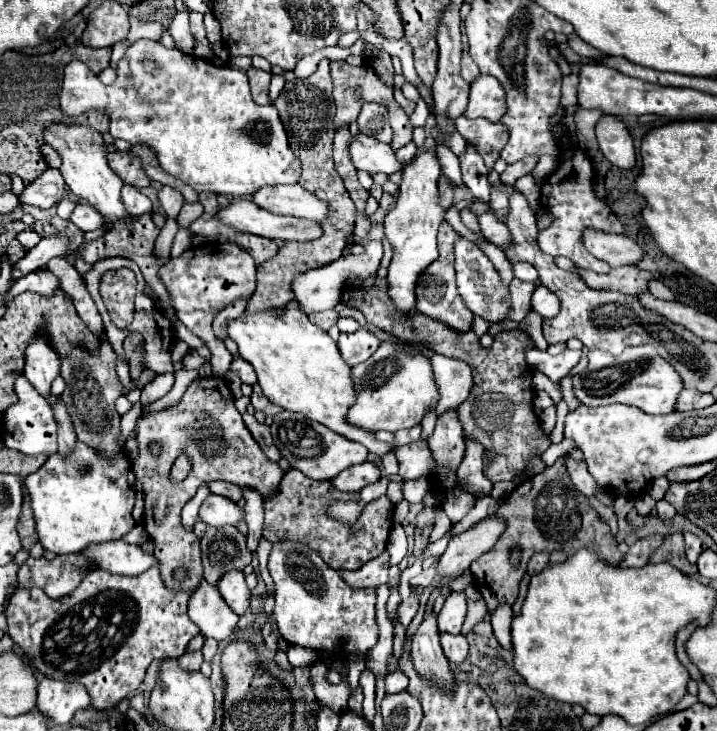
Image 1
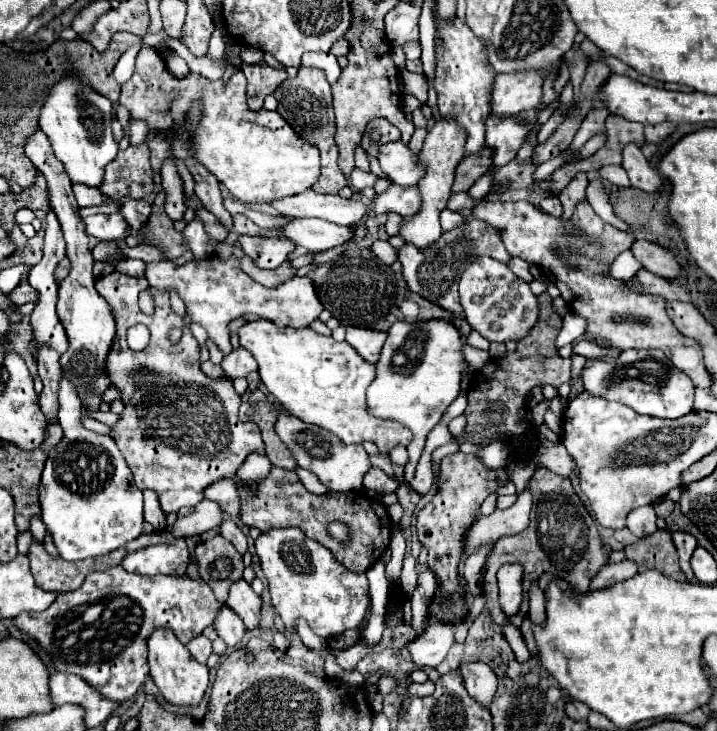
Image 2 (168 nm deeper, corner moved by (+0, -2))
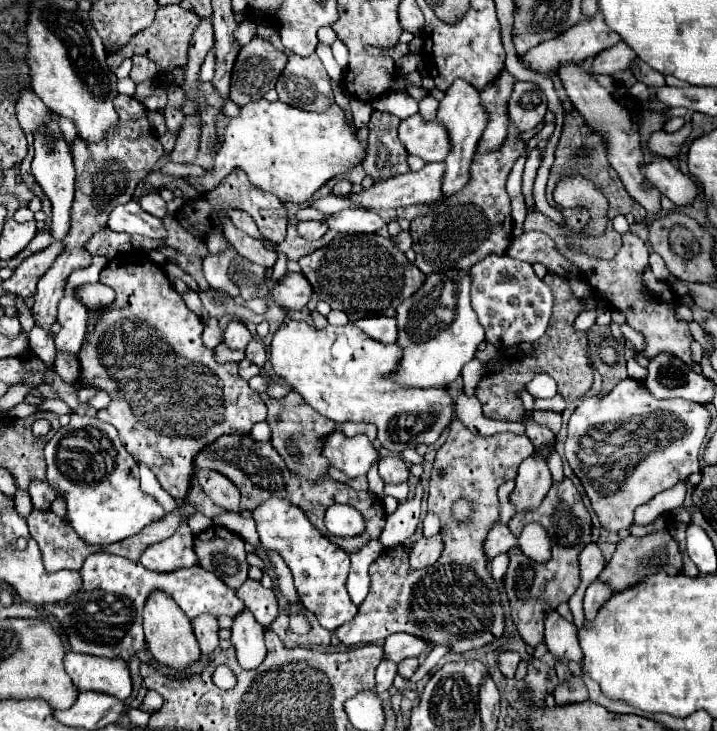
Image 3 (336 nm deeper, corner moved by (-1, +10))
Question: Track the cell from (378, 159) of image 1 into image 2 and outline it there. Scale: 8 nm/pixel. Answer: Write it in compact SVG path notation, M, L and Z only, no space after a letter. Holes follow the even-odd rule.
M400 140L384 144L380 148L378 160L382 170L392 178L392 182L398 182L402 186L416 184L426 174L426 166L420 164L418 154L414 154Z

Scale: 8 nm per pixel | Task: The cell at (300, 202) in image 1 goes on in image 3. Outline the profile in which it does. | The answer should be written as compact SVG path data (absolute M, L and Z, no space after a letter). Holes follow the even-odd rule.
M433 162L425 164L419 172L407 172L403 176L393 176L391 180L379 180L379 184L373 184L367 190L361 192L351 192L345 198L359 204L365 210L389 210L389 208L401 208L401 206L411 206L411 204L431 204L441 198L441 178L443 178L443 162Z

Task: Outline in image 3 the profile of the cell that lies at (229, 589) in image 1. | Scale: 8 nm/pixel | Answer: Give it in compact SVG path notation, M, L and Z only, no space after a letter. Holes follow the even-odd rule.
M247 578L245 584L237 590L237 596L243 600L245 608L255 616L255 620L261 626L267 626L279 614L275 592L269 588L263 588L261 582L257 580Z

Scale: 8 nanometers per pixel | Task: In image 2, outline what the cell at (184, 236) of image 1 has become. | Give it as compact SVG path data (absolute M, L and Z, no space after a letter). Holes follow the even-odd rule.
M194 216L192 222L188 222L186 230L182 232L186 236L186 246L192 250L194 258L203 260L213 254L213 248L208 245L208 234L204 232L204 226L202 226L202 220L198 216Z

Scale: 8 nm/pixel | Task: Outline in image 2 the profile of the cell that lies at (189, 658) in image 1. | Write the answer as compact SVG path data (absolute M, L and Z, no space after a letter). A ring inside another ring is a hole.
M196 636L196 638L192 638L190 642L188 642L188 650L190 650L190 654L200 662L200 664L206 664L206 660L208 660L208 656L212 654L212 642L206 638L206 636Z

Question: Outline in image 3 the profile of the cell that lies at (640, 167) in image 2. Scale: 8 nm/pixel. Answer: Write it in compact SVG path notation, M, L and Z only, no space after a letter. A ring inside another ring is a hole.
M653 156L651 162L645 162L641 166L641 172L643 176L647 176L647 180L651 180L651 184L655 184L655 188L663 196L679 206L689 204L697 196L697 184L667 158Z

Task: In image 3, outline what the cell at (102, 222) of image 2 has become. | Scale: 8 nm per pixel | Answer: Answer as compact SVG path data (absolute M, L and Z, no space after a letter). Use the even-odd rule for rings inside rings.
M135 200L115 206L109 214L107 228L111 228L113 232L141 234L141 236L155 238L155 240L165 240L165 236L167 236L161 220L147 214L145 210L141 210L141 206Z

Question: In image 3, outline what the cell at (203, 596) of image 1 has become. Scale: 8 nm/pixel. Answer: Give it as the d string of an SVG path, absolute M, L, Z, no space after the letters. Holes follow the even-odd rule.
M249 610L241 612L241 616L233 618L231 626L231 642L237 650L237 660L243 668L253 670L265 660L265 644L263 644L265 628L257 624Z

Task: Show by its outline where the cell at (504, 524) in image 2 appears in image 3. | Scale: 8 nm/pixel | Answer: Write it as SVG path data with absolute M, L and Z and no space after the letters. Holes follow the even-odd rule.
M541 450L535 452L535 456L521 462L517 474L517 486L511 494L511 504L517 512L535 510L535 506L539 506L543 496L547 494L551 486L551 472L545 464L547 454L549 454L547 450Z

